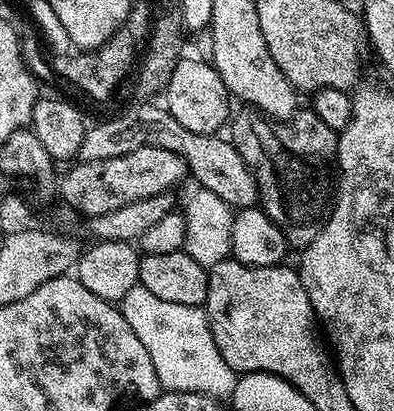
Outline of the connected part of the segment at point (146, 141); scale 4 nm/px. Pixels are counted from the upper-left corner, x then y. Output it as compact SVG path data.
M140 100L137 106L128 106L121 114L100 122L97 126L89 125L84 132L79 161L110 160L114 156L126 156L126 152L138 152L138 148L166 148L166 152L174 152L186 167L187 173L196 177L195 185L214 192L219 199L224 200L231 208L256 206L260 193L256 183L256 175L250 172L246 160L234 148L227 137L219 133L199 135L182 128L174 120L164 104L152 100Z

